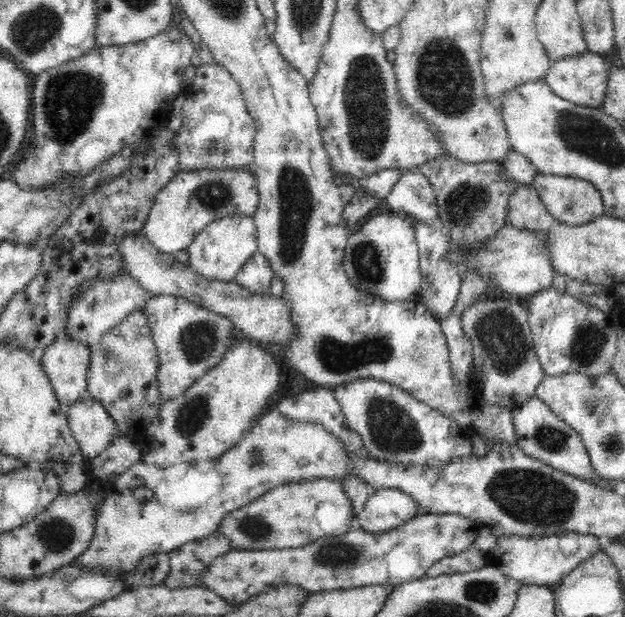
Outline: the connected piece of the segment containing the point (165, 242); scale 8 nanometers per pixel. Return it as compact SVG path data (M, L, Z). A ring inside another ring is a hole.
M249 167L181 171L156 195L143 235L157 250L173 255L187 250L209 223L232 215L252 217L258 205L256 177Z

